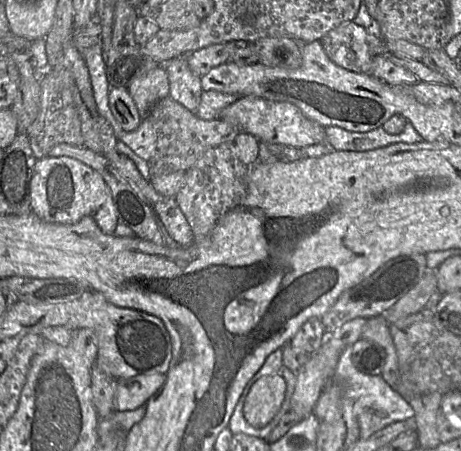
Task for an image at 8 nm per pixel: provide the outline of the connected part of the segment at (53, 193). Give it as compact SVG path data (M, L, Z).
M68 156L44 157L34 166L30 182L31 212L41 220L57 224L73 224L84 216L92 216L105 234L113 234L118 215L110 188L102 175L83 162Z

